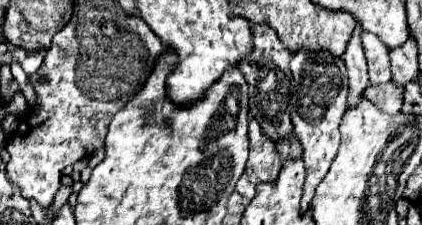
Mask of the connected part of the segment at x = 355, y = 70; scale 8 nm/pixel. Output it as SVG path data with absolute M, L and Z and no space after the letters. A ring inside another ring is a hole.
M361 26L355 28L355 34L347 46L347 52L343 54L343 62L347 68L347 78L349 78L349 96L347 96L347 108L355 108L359 104L359 98L363 90L369 86L369 76L367 76L367 62L365 54L361 50Z

